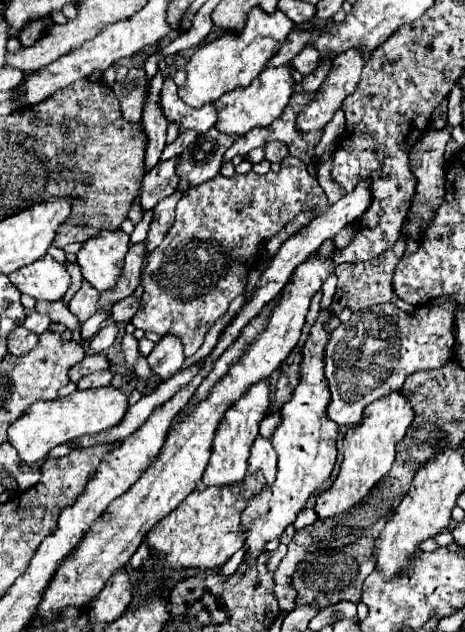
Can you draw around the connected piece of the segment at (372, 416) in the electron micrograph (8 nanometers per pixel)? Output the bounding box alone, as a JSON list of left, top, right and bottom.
[316,391,414,519]

